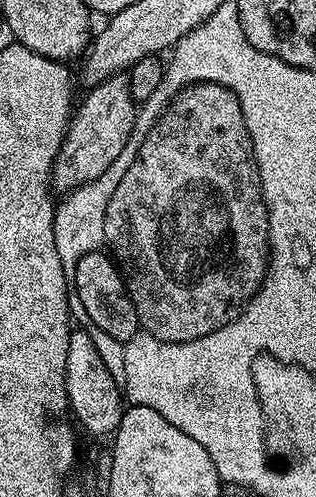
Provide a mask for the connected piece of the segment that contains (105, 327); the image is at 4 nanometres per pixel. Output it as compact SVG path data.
M105 250L93 251L88 253L88 257L80 259L80 265L76 267L72 276L72 291L76 296L77 306L79 303L83 313L94 322L95 332L103 331L108 338L115 339L118 345L125 345L128 340L139 335L136 309L130 294L126 292L126 280Z

